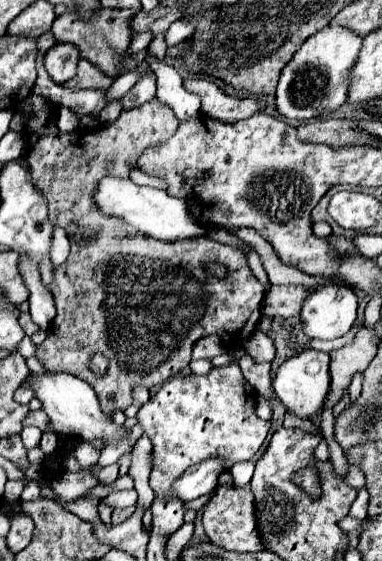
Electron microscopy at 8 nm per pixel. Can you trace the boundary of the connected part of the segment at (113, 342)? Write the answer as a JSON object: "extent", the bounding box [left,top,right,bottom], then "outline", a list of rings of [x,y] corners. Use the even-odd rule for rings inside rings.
{"extent":[18,94,264,416],"outline":[[[30,94],[28,104],[22,106],[18,112],[28,118],[28,124],[32,124],[42,106],[44,132],[32,132],[34,136],[26,162],[32,170],[36,186],[46,194],[46,200],[50,204],[50,222],[66,230],[72,250],[66,264],[54,272],[52,294],[58,314],[50,326],[48,338],[38,346],[36,356],[50,372],[68,372],[88,382],[96,390],[102,410],[110,416],[114,408],[124,410],[132,404],[134,386],[154,388],[188,368],[192,346],[200,338],[218,334],[228,346],[244,344],[246,338],[254,334],[262,316],[260,302],[264,298],[264,286],[252,274],[246,258],[238,248],[220,244],[208,236],[184,242],[160,242],[140,234],[138,230],[134,230],[134,226],[122,222],[122,218],[106,218],[106,214],[98,214],[98,210],[94,210],[94,186],[98,186],[104,176],[130,178],[130,172],[138,168],[136,162],[142,152],[150,146],[160,146],[178,130],[178,120],[170,108],[156,100],[150,100],[138,108],[124,110],[118,120],[112,122],[112,126],[102,124],[96,128],[96,132],[94,128],[90,128],[90,134],[78,134],[78,144],[72,144],[70,140],[62,140],[62,132],[52,122],[56,108],[44,96]],[[208,264],[226,266],[226,276],[216,278],[208,270]],[[94,354],[104,354],[108,358],[108,370],[102,378],[98,378],[90,370],[90,356]]]}

